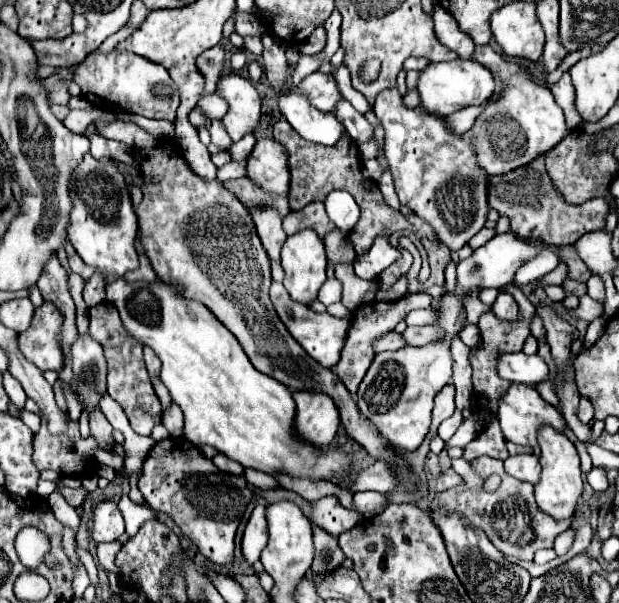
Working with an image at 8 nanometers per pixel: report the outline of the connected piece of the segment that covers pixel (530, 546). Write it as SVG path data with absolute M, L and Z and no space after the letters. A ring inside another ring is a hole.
M479 457L471 461L473 469L485 479L491 473L497 473L501 477L501 487L495 493L485 491L473 491L467 487L455 487L451 491L437 493L431 507L443 509L443 511L459 511L467 517L467 521L475 527L481 527L489 541L503 553L517 559L533 561L533 553L537 549L553 547L553 539L571 527L573 519L567 519L567 523L555 523L549 515L539 511L535 497L533 497L533 485L517 481L515 477L507 475L503 469L503 461L491 459L491 457Z

